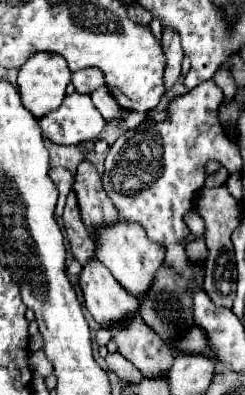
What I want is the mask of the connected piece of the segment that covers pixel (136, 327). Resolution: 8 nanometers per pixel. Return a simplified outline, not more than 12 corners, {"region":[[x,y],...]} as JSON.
{"region":[[139,316],[111,330],[145,376],[163,378],[173,350]]}

